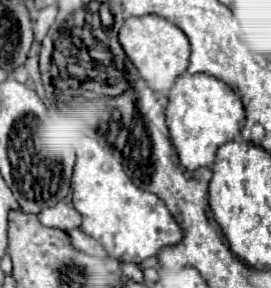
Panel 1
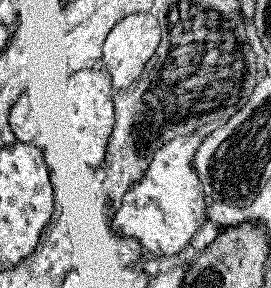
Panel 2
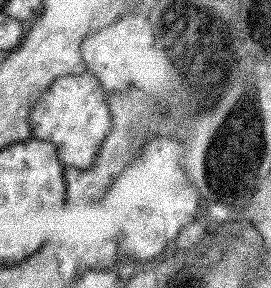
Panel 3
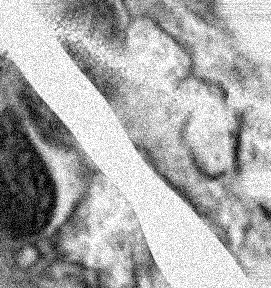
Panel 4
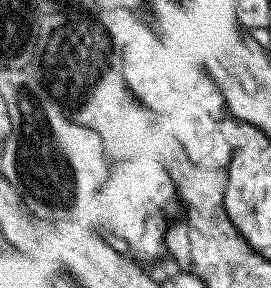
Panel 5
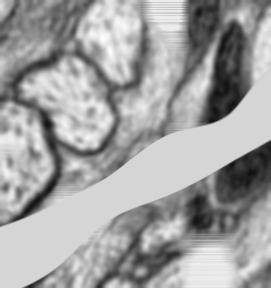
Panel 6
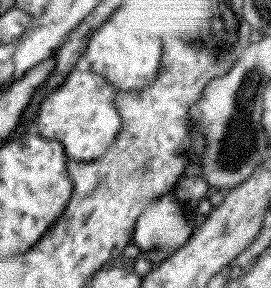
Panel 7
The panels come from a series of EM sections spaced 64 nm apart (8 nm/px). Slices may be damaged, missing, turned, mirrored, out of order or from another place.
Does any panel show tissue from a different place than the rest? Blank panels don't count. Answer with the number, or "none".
none

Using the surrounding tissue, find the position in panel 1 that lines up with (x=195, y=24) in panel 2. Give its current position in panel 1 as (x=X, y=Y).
(x=82, y=26)

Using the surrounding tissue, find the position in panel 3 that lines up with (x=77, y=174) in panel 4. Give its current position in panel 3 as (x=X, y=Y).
(x=184, y=139)

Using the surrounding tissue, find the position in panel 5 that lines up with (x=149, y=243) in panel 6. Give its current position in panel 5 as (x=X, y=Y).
(x=146, y=242)

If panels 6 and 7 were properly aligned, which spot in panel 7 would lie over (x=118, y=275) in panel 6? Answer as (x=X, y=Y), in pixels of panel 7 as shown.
(x=115, y=269)

